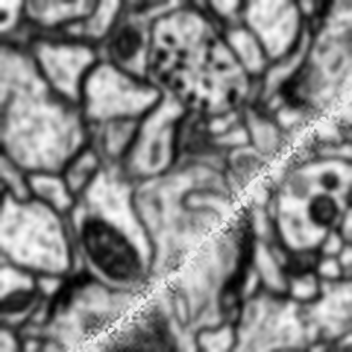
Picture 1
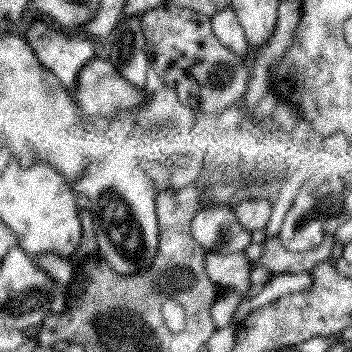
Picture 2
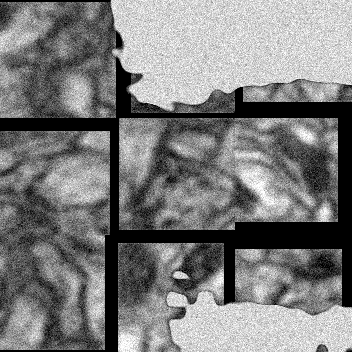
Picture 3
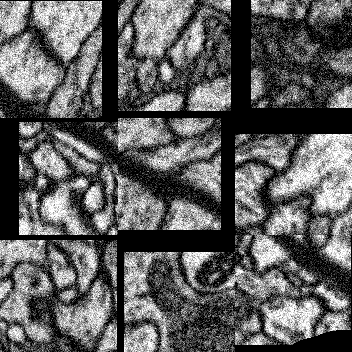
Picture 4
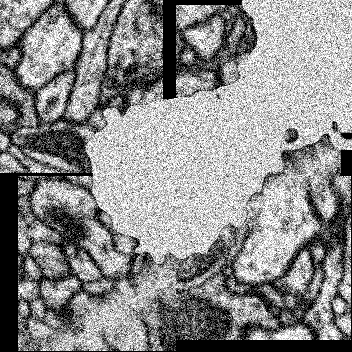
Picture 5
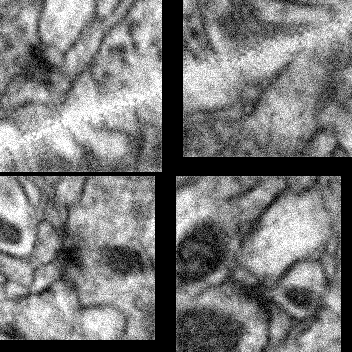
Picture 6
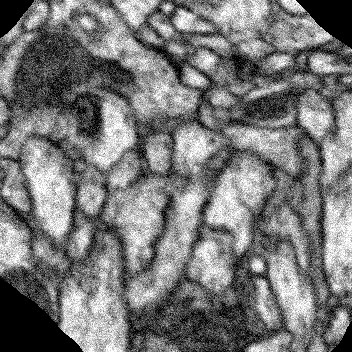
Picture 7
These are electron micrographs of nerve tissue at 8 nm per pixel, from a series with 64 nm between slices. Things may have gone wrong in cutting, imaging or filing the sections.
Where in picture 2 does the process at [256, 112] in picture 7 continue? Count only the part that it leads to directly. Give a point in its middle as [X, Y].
[263, 173]

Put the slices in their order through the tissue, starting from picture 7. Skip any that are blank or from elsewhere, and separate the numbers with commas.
7, 4, 5, 3, 6, 1, 2

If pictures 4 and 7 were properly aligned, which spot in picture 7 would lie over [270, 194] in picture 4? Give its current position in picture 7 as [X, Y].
[107, 259]

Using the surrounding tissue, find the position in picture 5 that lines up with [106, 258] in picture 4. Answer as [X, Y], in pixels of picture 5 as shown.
[135, 268]

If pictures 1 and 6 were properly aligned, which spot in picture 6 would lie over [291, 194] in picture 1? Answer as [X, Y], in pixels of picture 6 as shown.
[19, 203]

